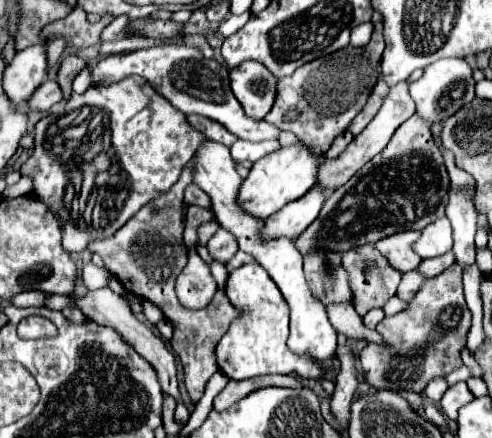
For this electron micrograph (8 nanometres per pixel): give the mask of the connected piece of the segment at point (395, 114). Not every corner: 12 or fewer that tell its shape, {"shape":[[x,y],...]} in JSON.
{"shape":[[408,82],[338,158],[318,168],[322,190],[346,184],[414,112]]}

